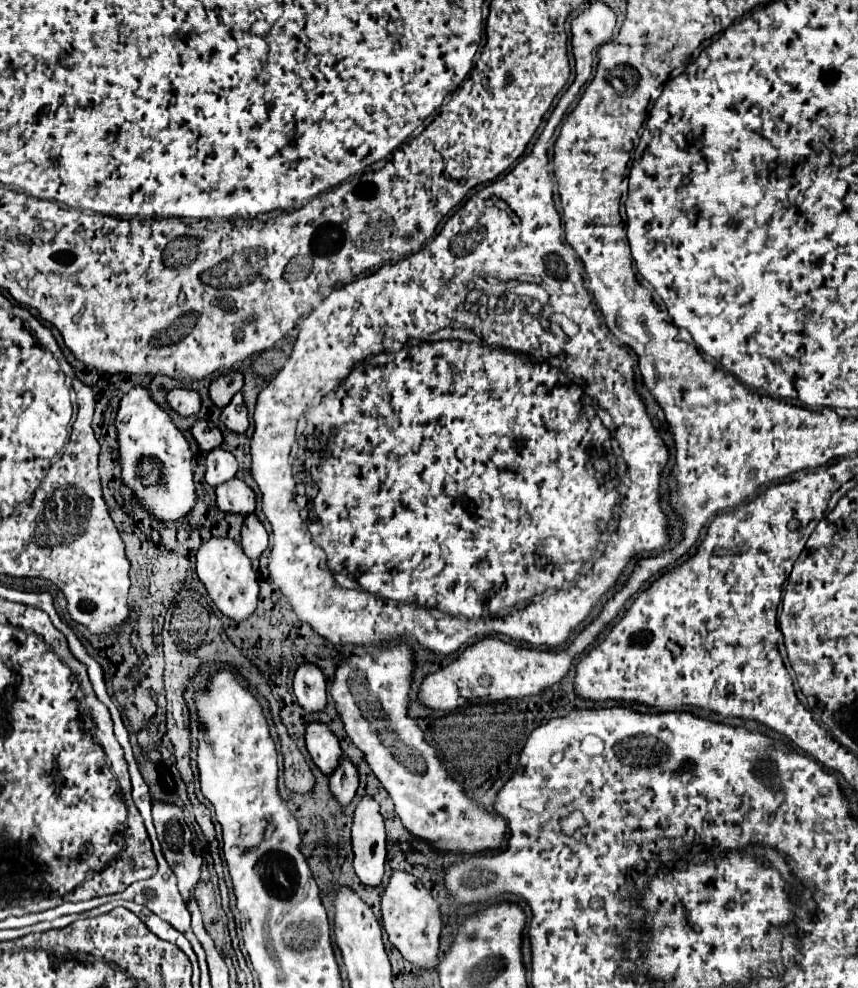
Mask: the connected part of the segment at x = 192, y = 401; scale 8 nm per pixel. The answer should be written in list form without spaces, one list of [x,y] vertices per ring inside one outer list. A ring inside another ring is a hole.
[[[174,388],[168,392],[168,404],[172,410],[176,410],[180,416],[192,416],[200,410],[200,394],[196,390],[186,390],[186,388]]]

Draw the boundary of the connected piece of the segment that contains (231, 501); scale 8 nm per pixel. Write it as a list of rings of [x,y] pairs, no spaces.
[[[232,478],[216,488],[216,506],[222,512],[236,512],[246,516],[256,508],[256,494],[244,480]]]

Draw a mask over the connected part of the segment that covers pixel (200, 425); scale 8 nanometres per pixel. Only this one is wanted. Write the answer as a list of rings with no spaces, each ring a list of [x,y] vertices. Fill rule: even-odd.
[[[196,420],[192,426],[192,436],[204,452],[210,452],[222,444],[222,432],[212,420]]]

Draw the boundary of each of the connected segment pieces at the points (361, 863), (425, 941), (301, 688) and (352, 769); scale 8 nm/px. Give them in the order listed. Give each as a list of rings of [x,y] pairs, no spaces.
[[[362,796],[352,820],[354,870],[366,886],[378,886],[384,876],[386,832],[380,806],[374,798]]]
[[[394,872],[390,876],[382,892],[382,924],[388,932],[390,942],[402,952],[408,962],[428,970],[438,966],[438,938],[442,930],[440,908],[434,896],[416,876],[408,872]]]
[[[310,662],[300,664],[294,676],[294,694],[308,712],[322,710],[326,706],[326,680],[322,670]]]
[[[340,758],[336,770],[330,774],[330,790],[340,804],[350,804],[358,788],[358,768],[348,758]]]

